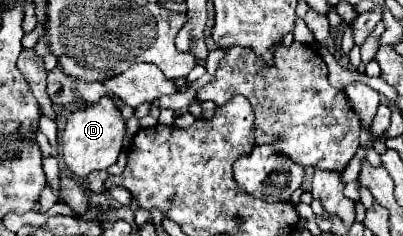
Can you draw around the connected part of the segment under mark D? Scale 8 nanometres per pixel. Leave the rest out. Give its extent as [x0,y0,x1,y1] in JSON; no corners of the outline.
[63,96,127,178]

